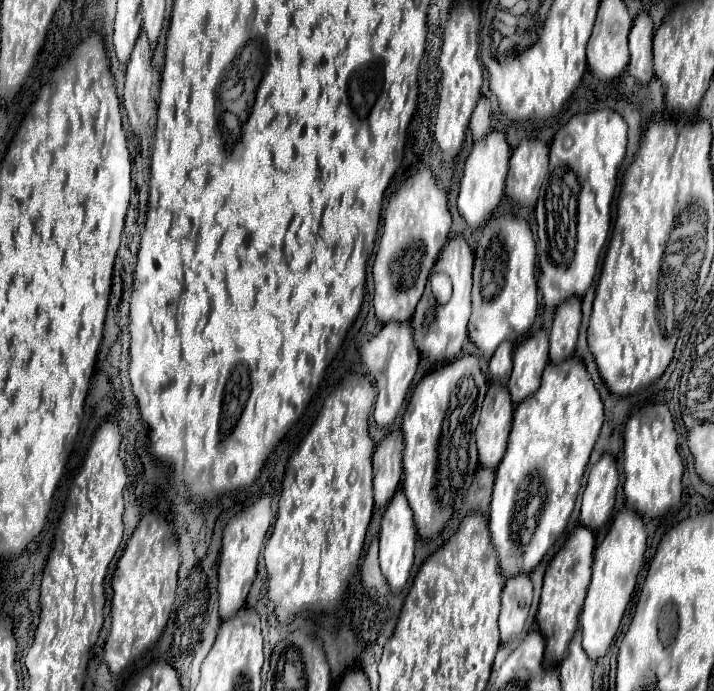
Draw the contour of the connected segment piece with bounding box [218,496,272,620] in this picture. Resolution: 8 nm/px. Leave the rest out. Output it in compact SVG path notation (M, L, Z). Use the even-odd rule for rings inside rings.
M266 496L266 498L260 498L252 508L246 508L244 512L236 514L224 528L222 554L218 564L218 594L220 594L222 620L232 618L246 604L248 590L256 578L258 554L264 546L264 538L266 538L270 522L272 522L272 508L270 508L270 498Z

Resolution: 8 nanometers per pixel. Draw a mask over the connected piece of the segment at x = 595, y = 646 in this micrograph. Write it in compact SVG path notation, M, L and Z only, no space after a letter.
M622 510L610 524L610 530L604 538L604 542L594 552L594 564L592 564L592 582L588 586L588 596L584 600L584 608L580 614L580 628L584 634L582 648L586 650L590 660L602 658L608 648L614 642L614 636L620 628L622 616L626 612L626 606L632 598L632 592L636 588L638 572L644 564L644 552L646 552L646 528L642 518L636 512Z

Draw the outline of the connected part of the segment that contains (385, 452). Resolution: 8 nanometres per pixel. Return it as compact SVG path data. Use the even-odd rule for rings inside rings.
M388 434L374 452L374 500L376 508L384 510L396 494L402 478L402 434Z

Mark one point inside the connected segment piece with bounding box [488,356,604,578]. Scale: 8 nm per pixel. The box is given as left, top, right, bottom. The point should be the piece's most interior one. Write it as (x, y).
(553, 434)

